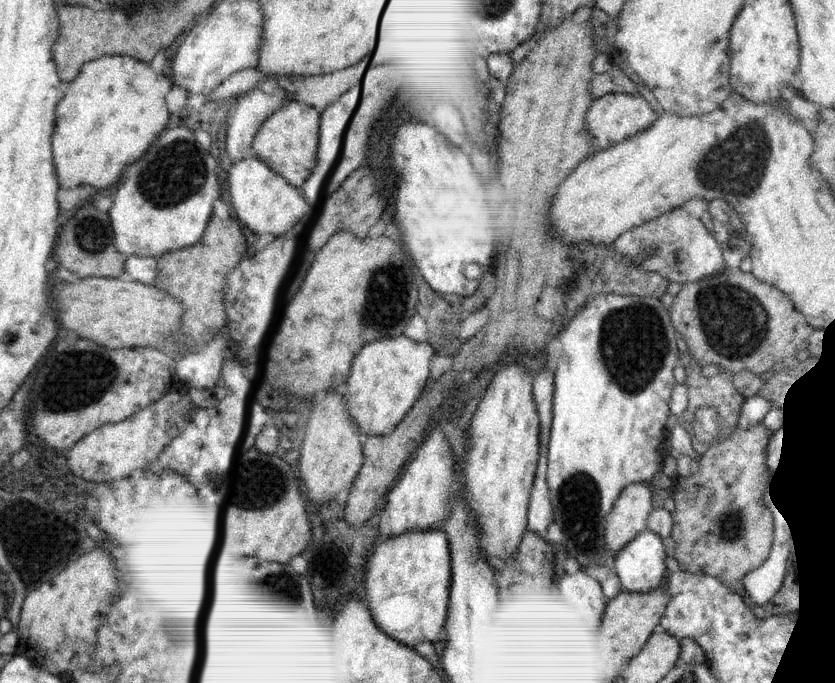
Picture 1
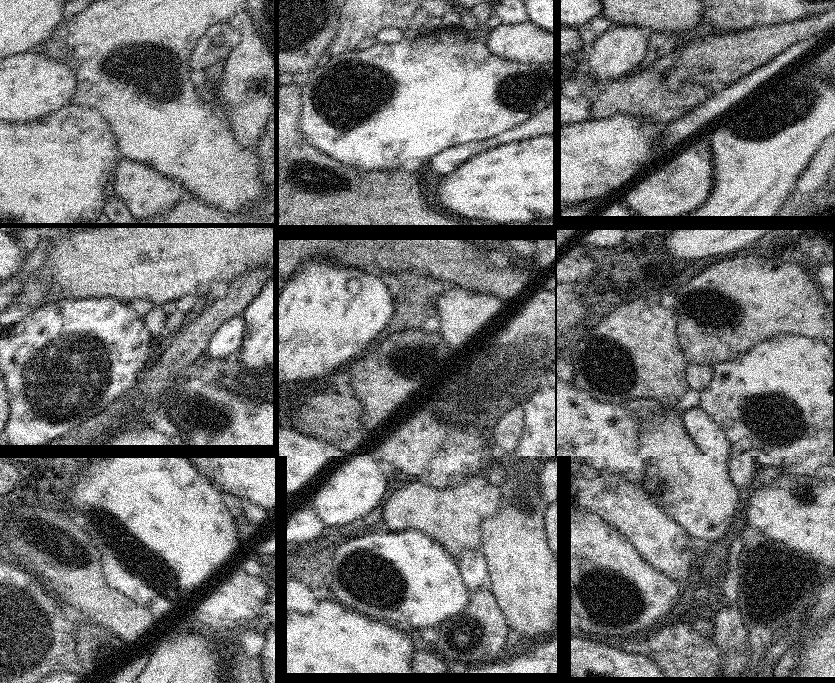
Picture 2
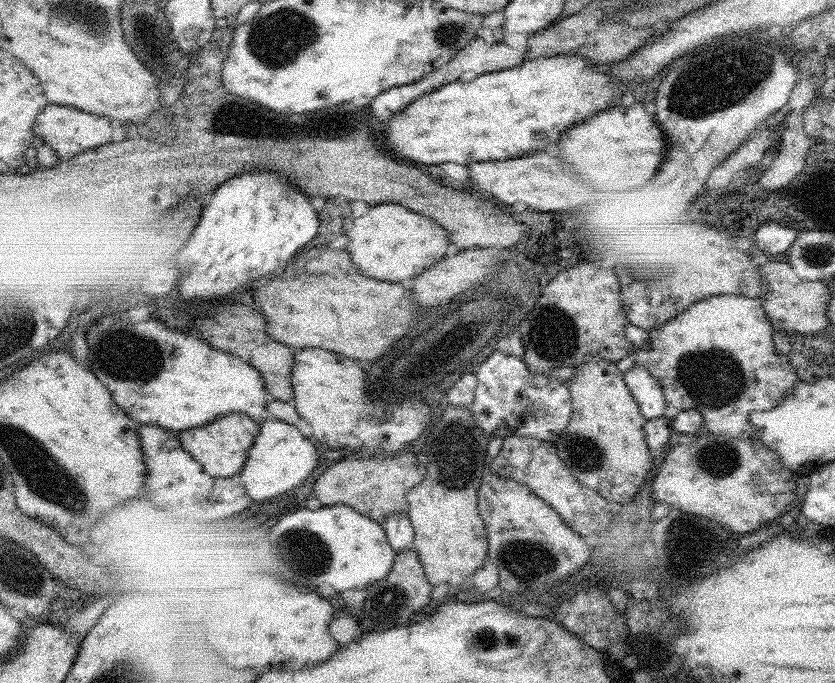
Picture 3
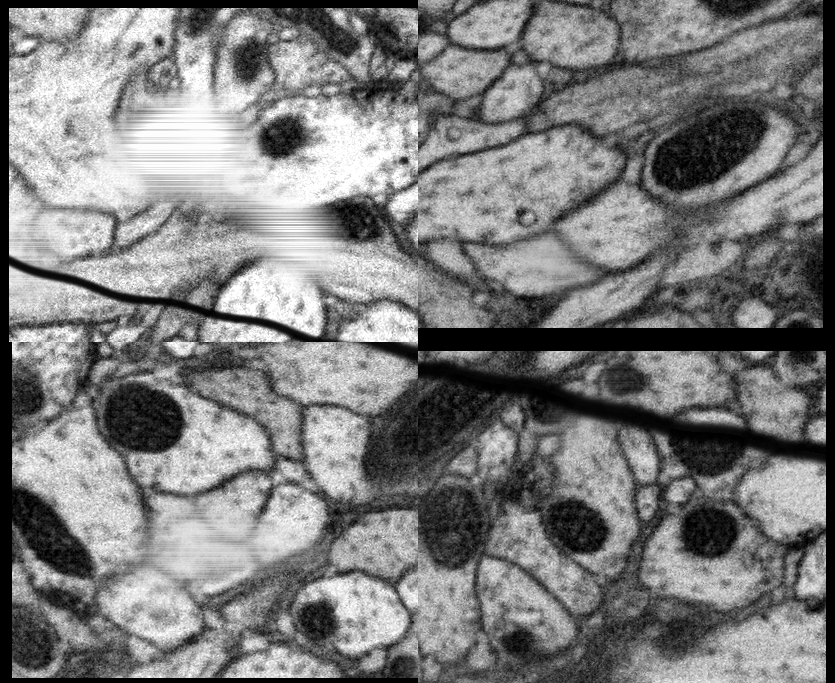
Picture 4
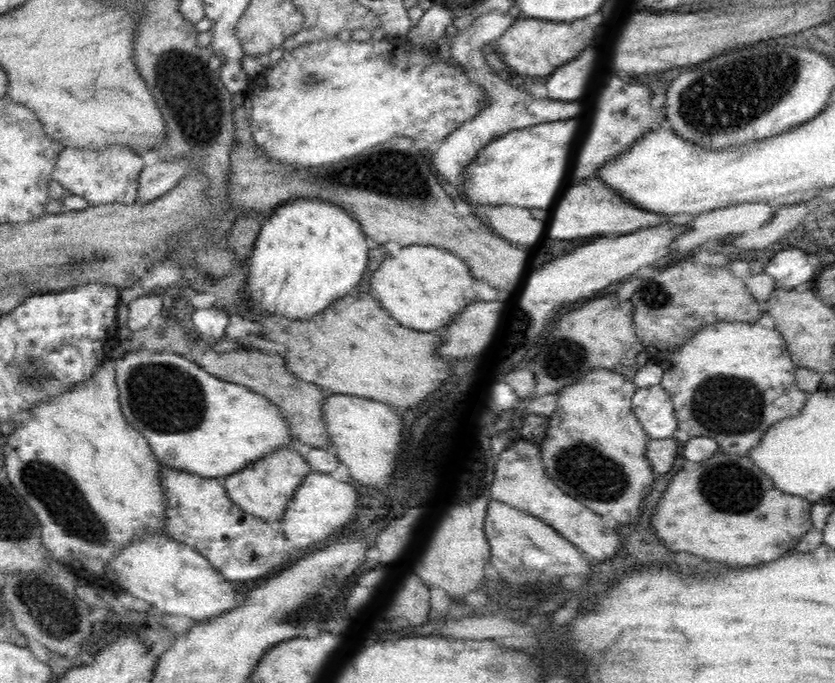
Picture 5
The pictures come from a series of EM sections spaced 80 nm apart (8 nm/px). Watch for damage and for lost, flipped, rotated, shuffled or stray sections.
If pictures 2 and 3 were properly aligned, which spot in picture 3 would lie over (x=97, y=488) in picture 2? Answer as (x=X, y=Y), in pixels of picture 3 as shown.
(x=17, y=415)

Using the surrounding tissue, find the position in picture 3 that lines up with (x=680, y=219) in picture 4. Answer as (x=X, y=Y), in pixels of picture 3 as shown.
(x=697, y=143)

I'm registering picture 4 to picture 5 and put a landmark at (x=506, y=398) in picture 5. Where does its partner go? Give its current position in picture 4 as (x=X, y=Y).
(x=505, y=445)

